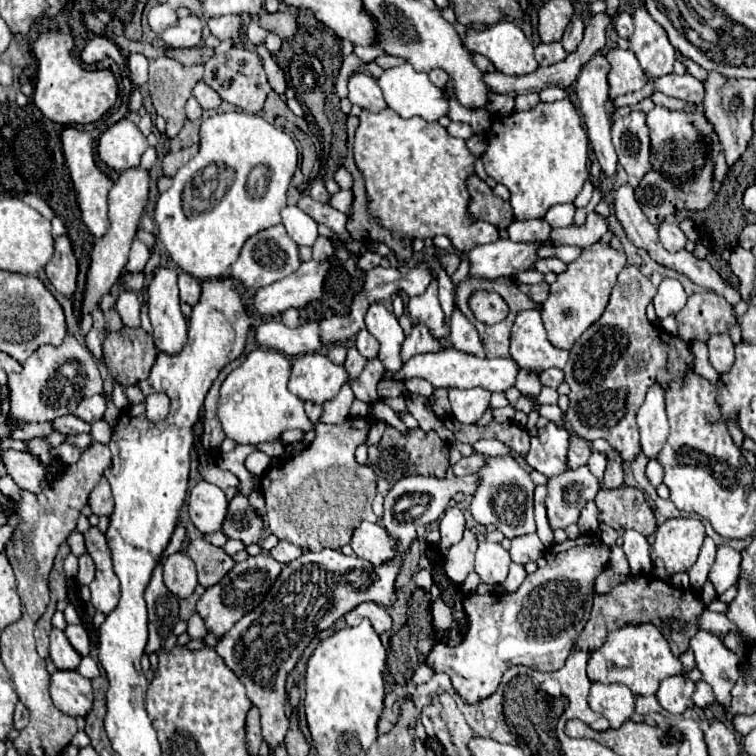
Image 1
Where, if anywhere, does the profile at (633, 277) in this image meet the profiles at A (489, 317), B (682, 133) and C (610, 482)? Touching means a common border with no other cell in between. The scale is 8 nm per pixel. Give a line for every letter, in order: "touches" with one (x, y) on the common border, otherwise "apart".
A: apart
B: apart
C: touches (619, 457)

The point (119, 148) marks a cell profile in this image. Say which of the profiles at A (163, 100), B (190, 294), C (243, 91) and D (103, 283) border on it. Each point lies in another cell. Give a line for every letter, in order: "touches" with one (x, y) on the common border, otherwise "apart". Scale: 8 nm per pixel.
A: apart
B: apart
C: apart
D: touches (127, 168)

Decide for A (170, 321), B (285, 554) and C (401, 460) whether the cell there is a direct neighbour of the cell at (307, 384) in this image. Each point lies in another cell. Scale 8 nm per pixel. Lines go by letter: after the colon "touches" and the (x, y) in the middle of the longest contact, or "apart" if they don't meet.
A: apart
B: apart
C: apart

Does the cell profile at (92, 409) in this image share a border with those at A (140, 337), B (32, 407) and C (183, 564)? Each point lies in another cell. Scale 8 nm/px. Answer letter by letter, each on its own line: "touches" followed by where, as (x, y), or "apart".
A: apart
B: touches (86, 398)
C: apart

